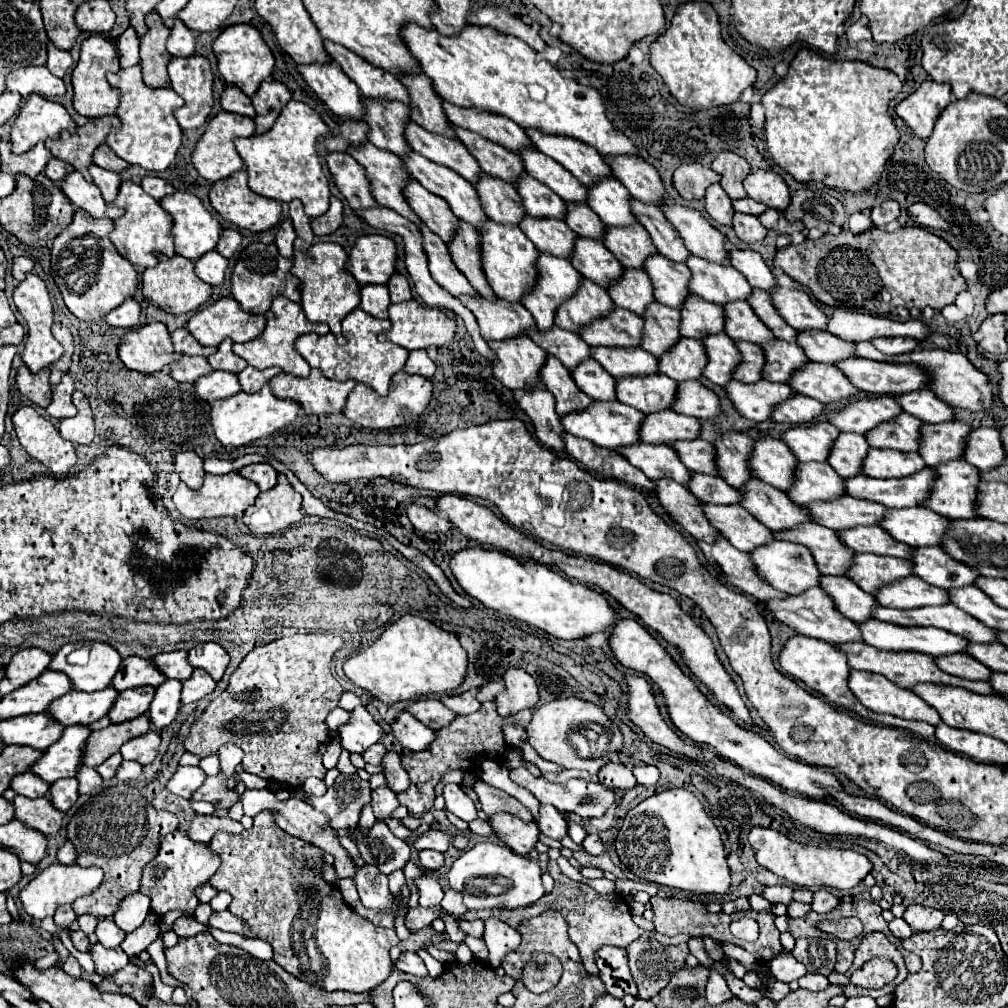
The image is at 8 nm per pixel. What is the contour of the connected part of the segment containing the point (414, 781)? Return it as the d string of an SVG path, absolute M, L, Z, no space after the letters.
M483 703L481 709L473 715L465 715L465 717L457 717L453 719L453 723L441 731L437 731L437 739L433 741L433 747L429 747L429 751L421 751L421 753L411 753L407 757L401 759L401 765L407 769L409 777L411 777L411 785L407 791L399 793L397 799L401 805L405 805L409 809L411 815L423 815L433 807L435 801L435 785L443 779L443 775L451 769L467 769L467 763L471 763L471 767L481 765L485 759L495 759L495 757L505 757L509 751L519 751L519 747L509 745L505 741L505 733L503 727L505 725L519 725L519 727L527 727L527 723L531 721L531 711L519 711L513 717L501 717L495 711L495 703Z

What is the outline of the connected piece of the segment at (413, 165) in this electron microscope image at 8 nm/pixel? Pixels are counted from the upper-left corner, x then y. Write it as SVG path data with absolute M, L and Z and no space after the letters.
M415 151L409 153L409 157L405 157L403 161L409 173L431 193L443 197L461 221L473 225L475 229L479 229L487 221L483 203L475 187L465 177L449 171L449 167L435 165L433 161L417 155Z

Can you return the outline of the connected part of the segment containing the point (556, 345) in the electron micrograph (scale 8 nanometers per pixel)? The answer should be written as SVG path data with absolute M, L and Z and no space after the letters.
M559 327L557 331L549 331L549 335L545 335L543 331L537 331L537 335L533 335L533 341L549 355L557 357L569 371L573 371L577 365L593 357L591 347L579 335L573 335L571 331L565 331Z

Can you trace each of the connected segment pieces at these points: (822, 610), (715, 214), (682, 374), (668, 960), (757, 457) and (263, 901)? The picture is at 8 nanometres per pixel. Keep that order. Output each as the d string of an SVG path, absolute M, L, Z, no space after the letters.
M821 587L805 591L805 595L789 595L789 599L767 601L767 609L771 609L775 619L785 621L785 625L789 625L791 629L795 629L807 637L823 639L823 641L837 643L837 645L849 643L849 641L863 641L861 639L861 627L855 621L841 615L841 611L837 611L837 607L833 607L831 595L821 591Z
M713 183L707 189L705 211L719 225L731 225L731 219L733 219L733 213L735 213L733 205L731 205L731 197L723 191L723 187L719 183Z
M683 337L681 343L669 355L661 357L661 373L675 379L677 383L689 379L701 379L703 369L707 367L709 357L705 345L697 339Z
M637 939L627 947L629 969L639 989L639 999L651 999L667 987L671 975L679 971L689 955L687 943L663 947L655 939Z
M765 437L755 443L755 451L751 459L753 477L781 491L789 491L791 485L795 485L797 463L799 463L797 457L783 441Z
M261 811L255 817L253 827L241 835L217 833L211 839L209 847L221 857L221 867L209 879L211 887L227 891L233 897L229 911L249 925L253 937L263 939L273 947L273 961L279 963L285 971L293 973L305 983L313 983L327 991L343 989L353 993L375 989L377 983L383 983L389 977L393 969L389 949L399 943L395 929L375 927L369 919L357 915L347 903L343 903L341 891L335 885L327 883L321 875L325 865L325 851L281 831L281 827L275 823L273 813Z

